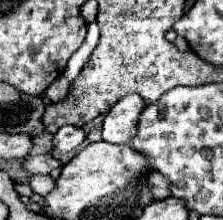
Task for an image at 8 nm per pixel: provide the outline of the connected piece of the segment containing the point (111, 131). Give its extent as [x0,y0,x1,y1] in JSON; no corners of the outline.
[103,94,145,144]

